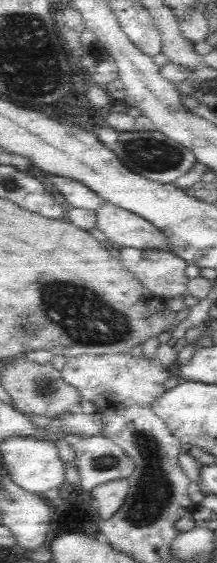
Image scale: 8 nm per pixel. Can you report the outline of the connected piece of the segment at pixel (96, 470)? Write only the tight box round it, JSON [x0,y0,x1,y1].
[65,436,134,491]

